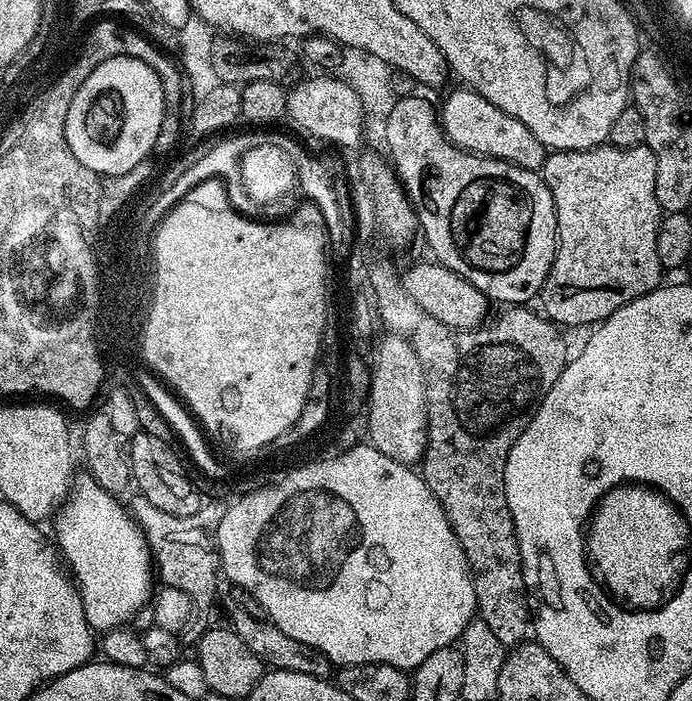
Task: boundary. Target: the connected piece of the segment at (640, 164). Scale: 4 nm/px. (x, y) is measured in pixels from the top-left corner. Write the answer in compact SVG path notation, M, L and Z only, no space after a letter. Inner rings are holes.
M642 143L633 148L613 148L611 146L583 148L580 152L552 150L545 155L542 175L554 198L554 210L556 211L556 253L554 254L554 262L550 266L550 274L546 274L546 282L540 289L538 297L539 303L544 303L542 312L547 319L565 329L584 327L587 329L589 326L601 324L606 318L610 318L610 314L614 314L614 310L622 310L622 306L642 298L642 294L650 294L655 288L661 287L662 265L658 258L658 230L660 229L662 213L654 190L656 163L654 162L654 154L648 149L647 144Z

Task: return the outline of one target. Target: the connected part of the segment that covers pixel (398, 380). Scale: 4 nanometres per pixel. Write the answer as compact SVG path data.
M404 334L398 340L388 340L378 351L379 360L373 366L376 380L372 394L372 434L376 444L388 455L409 466L419 465L423 461L420 450L428 445L428 407L422 362L418 362L411 339Z

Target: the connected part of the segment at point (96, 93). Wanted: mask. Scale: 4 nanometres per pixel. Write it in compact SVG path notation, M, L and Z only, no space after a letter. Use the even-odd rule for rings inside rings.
M109 55L108 60L102 62L102 66L94 69L90 78L82 82L82 86L78 86L78 94L74 94L74 102L70 102L70 110L66 114L66 142L74 158L78 158L78 162L88 167L90 172L97 177L102 176L105 172L124 172L124 168L132 168L132 164L136 164L136 160L140 160L140 156L148 152L148 144L152 144L152 136L156 136L156 128L160 128L160 106L160 79L158 74L154 74L154 70L150 70L147 60L142 60L139 56Z

